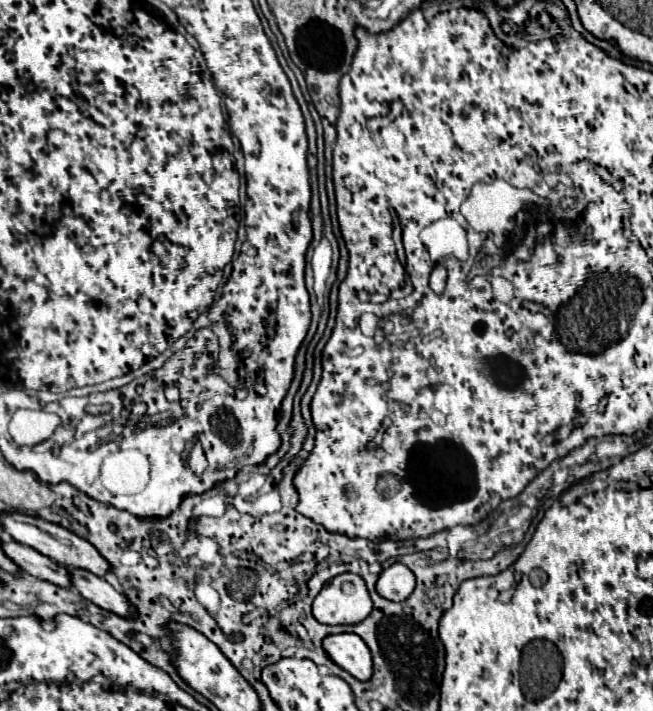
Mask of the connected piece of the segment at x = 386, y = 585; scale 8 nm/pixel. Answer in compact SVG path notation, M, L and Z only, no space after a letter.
M395 562L389 568L385 568L377 578L377 592L393 602L405 600L413 592L413 588L415 588L415 576L401 562Z

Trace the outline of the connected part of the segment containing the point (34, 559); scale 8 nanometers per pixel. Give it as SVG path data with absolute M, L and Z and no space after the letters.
M15 540L1 542L1 548L3 548L5 556L9 556L23 572L27 572L39 580L47 580L51 584L57 584L57 586L71 586L67 568L49 560L47 556L39 554L37 550L25 546L25 544L19 544Z

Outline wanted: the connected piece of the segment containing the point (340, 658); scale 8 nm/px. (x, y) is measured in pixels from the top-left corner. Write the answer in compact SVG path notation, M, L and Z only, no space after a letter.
M333 634L323 640L325 654L357 680L373 676L373 660L367 644L357 634Z

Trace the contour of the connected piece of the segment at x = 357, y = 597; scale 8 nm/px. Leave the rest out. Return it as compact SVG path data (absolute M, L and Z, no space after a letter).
M345 572L329 580L313 602L313 616L321 624L359 624L373 608L361 576Z

